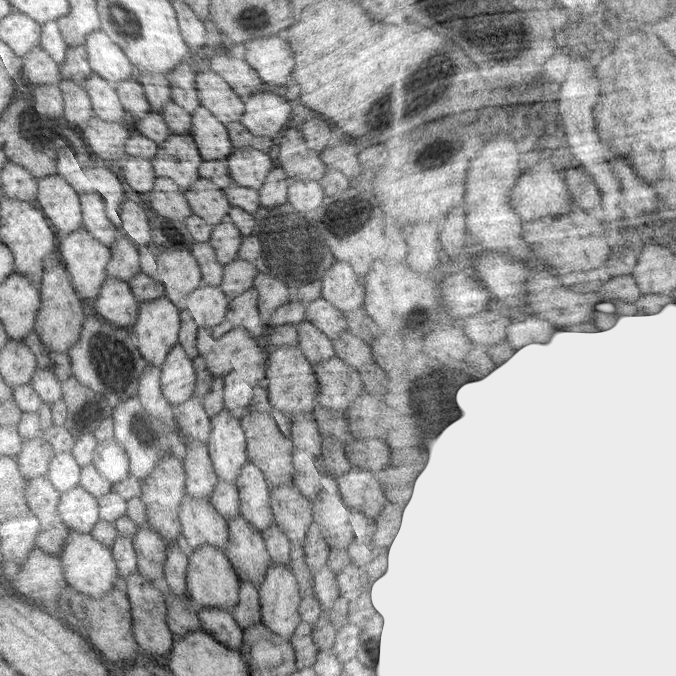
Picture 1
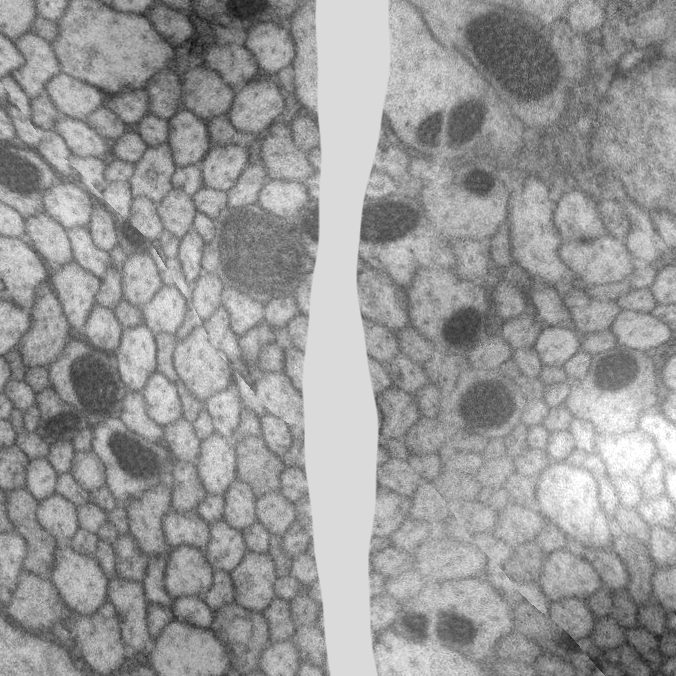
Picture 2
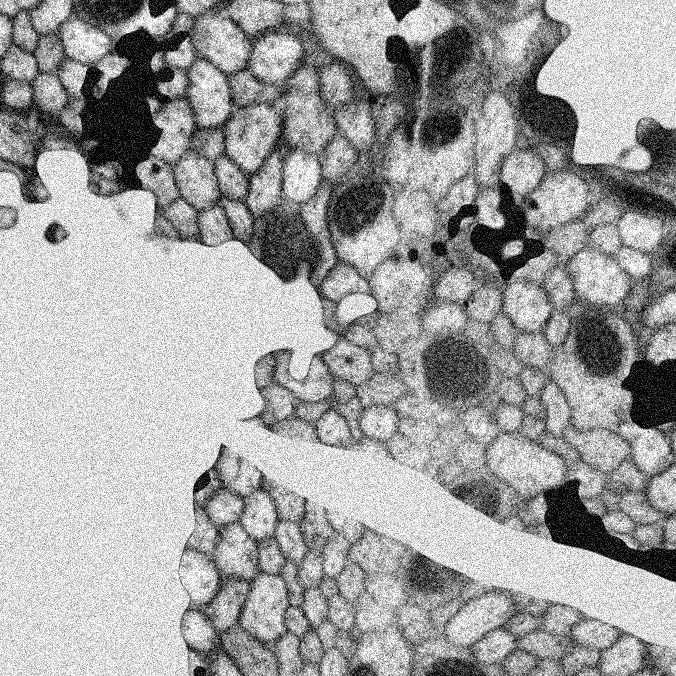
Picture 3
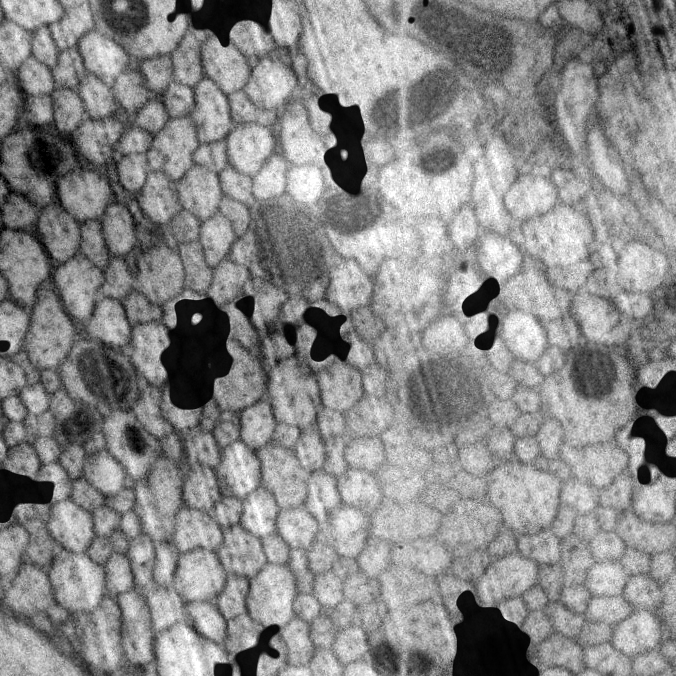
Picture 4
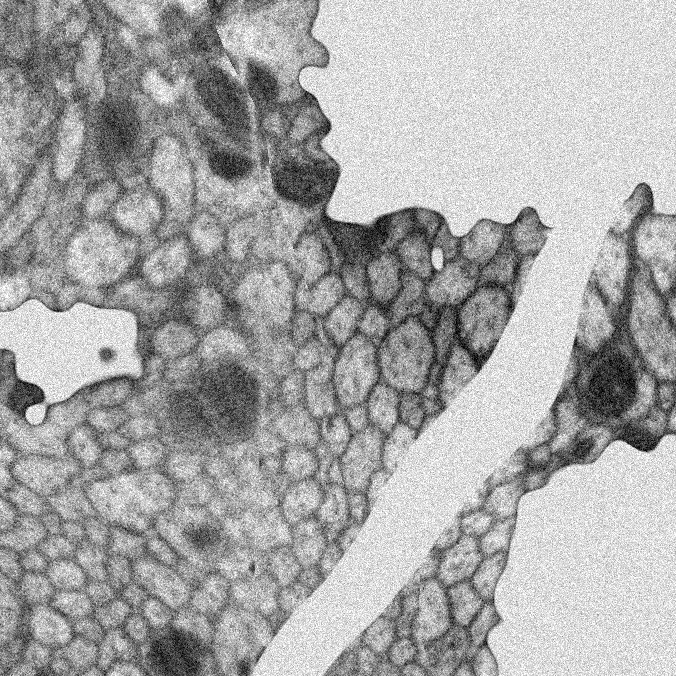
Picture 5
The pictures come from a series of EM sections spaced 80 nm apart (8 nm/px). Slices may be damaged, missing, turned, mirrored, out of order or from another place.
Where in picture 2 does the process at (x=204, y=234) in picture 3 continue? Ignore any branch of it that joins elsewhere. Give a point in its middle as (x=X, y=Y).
(x=189, y=249)

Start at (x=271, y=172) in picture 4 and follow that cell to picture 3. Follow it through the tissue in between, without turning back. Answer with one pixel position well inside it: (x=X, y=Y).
(x=262, y=192)

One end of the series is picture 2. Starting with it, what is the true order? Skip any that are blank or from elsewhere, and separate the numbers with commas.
2, 1, 4, 5, 3

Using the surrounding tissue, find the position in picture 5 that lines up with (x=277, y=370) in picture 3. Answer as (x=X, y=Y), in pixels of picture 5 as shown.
(x=379, y=367)

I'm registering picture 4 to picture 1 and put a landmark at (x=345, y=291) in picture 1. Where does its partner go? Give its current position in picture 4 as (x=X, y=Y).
(x=355, y=290)

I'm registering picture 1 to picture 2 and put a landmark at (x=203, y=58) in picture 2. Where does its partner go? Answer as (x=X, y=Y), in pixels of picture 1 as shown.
(x=215, y=65)

